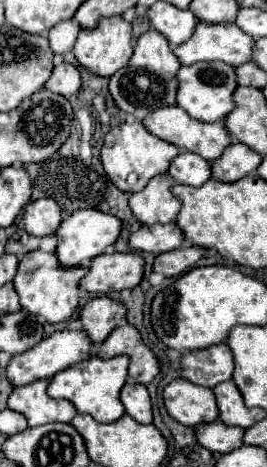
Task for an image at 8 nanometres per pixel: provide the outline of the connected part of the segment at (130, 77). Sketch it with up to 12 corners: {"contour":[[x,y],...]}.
{"contour":[[137,38],[129,64],[109,92],[123,112],[143,120],[175,104],[181,68],[167,38]]}

